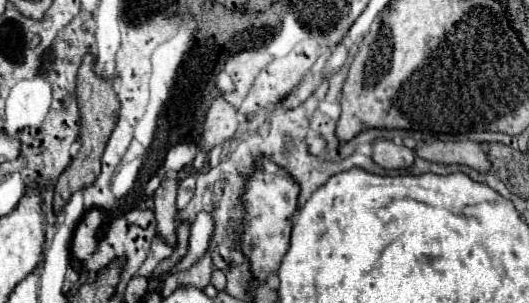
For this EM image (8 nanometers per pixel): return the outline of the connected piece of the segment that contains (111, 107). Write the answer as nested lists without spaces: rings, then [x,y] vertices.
[[[86,55],[84,61],[82,61],[82,67],[78,69],[76,99],[78,99],[78,107],[82,111],[82,117],[80,117],[80,143],[82,145],[80,145],[80,151],[78,151],[76,159],[66,167],[66,171],[60,175],[58,183],[56,183],[56,189],[54,189],[54,213],[60,213],[76,191],[82,191],[82,189],[90,187],[94,183],[94,179],[98,177],[100,159],[102,159],[104,147],[108,143],[108,137],[110,137],[110,133],[114,129],[116,113],[120,109],[116,93],[112,91],[112,81],[96,77],[92,55]]]

